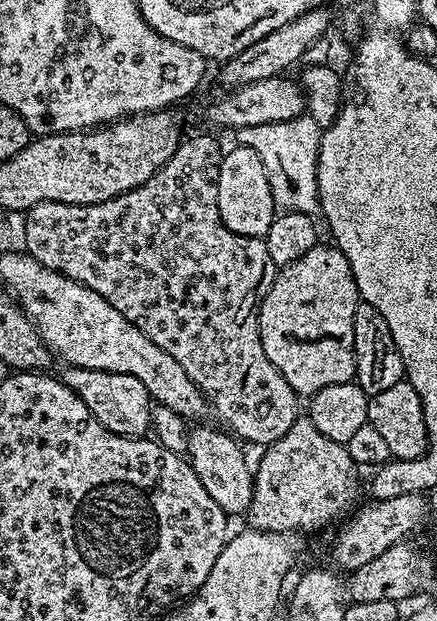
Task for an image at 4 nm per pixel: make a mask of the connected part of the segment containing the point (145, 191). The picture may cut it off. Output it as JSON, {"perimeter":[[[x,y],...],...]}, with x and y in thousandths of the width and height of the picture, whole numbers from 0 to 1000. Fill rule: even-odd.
{"perimeter":[[[444,217],[437,224],[419,222],[410,229],[407,238],[394,246],[389,258],[357,280],[339,285],[339,291],[330,291],[330,298],[320,298],[275,317],[256,317],[247,324],[229,324],[220,330],[85,327],[80,333],[71,333],[66,340],[57,341],[62,356],[59,404],[82,420],[92,420],[92,427],[133,436],[165,452],[190,456],[201,465],[229,472],[229,478],[238,478],[238,485],[247,485],[247,491],[275,498],[275,504],[284,504],[284,510],[293,510],[293,517],[302,517],[302,523],[311,523],[311,530],[320,530],[320,536],[330,536],[330,543],[357,549],[357,556],[366,556],[366,562],[375,562],[375,568],[403,575],[403,581],[412,581],[421,601],[430,601],[430,607],[439,607],[444,618],[471,638],[471,647],[485,662],[492,662],[519,681],[515,686],[547,709],[561,710],[565,715],[572,712],[616,717],[641,704],[650,704],[650,697],[659,697],[659,691],[668,691],[673,680],[684,675],[682,647],[686,647],[686,638],[668,626],[668,620],[659,620],[659,614],[650,614],[641,594],[632,594],[632,588],[622,588],[622,581],[613,581],[613,568],[604,568],[604,556],[595,549],[590,499],[600,490],[600,481],[613,472],[613,465],[622,465],[632,441],[622,414],[613,414],[609,386],[606,383],[588,385],[549,375],[531,375],[531,369],[522,369],[503,349],[499,280],[510,248],[513,237],[506,237],[485,219]]]}

